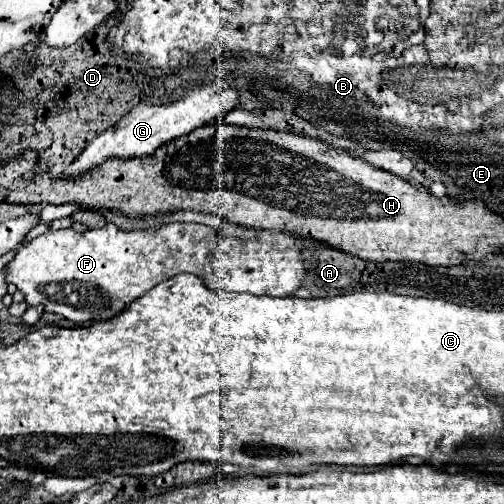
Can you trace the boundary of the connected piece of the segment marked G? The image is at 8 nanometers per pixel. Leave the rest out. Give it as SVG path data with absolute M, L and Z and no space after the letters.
M217 80L211 86L199 86L199 88L191 88L181 100L173 102L173 104L161 104L161 106L147 106L147 104L139 104L135 106L125 118L121 118L121 122L113 128L109 128L107 132L103 132L101 136L97 136L79 156L81 166L87 166L87 170L97 168L99 164L103 164L109 158L121 158L121 160L129 160L129 158L139 158L139 156L149 156L153 154L161 144L189 134L193 128L199 128L207 122L219 120L223 118L227 112L231 112L237 104L237 90L231 88L225 80Z

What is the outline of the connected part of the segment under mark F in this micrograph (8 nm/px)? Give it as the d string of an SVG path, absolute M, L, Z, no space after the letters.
M107 222L103 228L75 232L55 230L45 232L23 246L17 256L5 266L7 282L13 282L27 298L29 306L43 304L45 312L55 312L65 316L75 324L95 322L95 320L111 320L121 314L133 300L139 300L153 286L181 274L197 274L209 288L213 290L229 290L229 292L249 292L249 294L267 294L267 296L293 296L305 282L309 270L305 266L305 258L301 250L295 246L295 238L285 232L259 230L255 238L235 238L225 230L203 226L203 224L181 224L173 222L167 226L159 226L157 230L135 230L123 232L115 224Z

